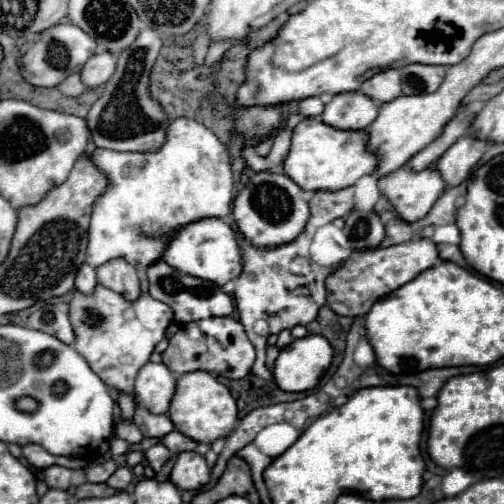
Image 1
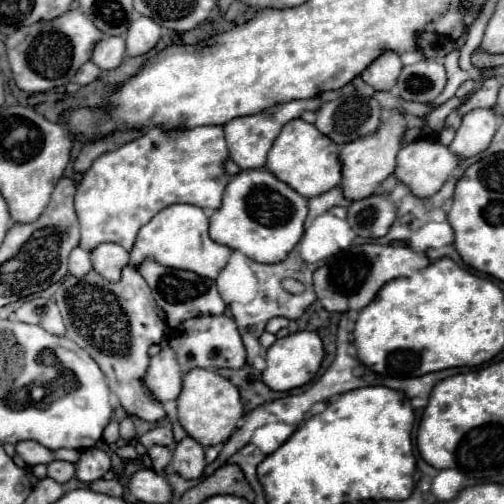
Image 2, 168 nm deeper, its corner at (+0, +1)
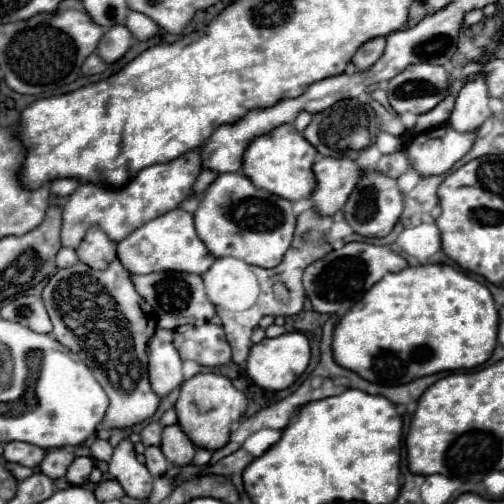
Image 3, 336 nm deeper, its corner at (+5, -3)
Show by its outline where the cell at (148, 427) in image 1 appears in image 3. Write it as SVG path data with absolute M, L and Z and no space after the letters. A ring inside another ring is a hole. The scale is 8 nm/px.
M114 259L106 271L94 271L84 263L58 269L44 287L42 299L54 323L56 339L90 367L110 399L102 425L106 429L122 429L152 417L160 397L148 381L146 345L156 331L156 321L148 319L142 309L142 297L136 293L122 263Z

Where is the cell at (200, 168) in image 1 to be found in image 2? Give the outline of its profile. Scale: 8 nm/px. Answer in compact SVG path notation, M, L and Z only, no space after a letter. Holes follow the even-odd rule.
M151 127L123 147L99 155L75 193L75 213L81 231L79 247L91 251L91 247L109 241L131 251L139 227L169 205L191 203L219 209L223 187L231 179L223 171L225 159L229 155L221 127L195 127L191 131L169 133Z

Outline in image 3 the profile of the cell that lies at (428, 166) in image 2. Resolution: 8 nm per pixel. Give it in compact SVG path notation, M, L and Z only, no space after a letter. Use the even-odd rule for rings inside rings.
M450 125L418 133L404 149L410 167L420 177L446 173L474 145L476 133L458 133Z

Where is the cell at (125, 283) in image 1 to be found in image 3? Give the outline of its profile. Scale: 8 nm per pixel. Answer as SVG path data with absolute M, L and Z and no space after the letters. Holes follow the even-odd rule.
M90 227L76 253L88 267L104 271L110 265L110 259L116 259L116 243L110 241L98 227Z

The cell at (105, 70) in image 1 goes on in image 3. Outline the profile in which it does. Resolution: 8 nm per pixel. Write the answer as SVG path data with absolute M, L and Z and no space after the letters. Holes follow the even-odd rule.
M124 25L112 27L110 31L104 33L104 37L98 43L98 57L104 63L114 63L118 61L132 45L132 35Z

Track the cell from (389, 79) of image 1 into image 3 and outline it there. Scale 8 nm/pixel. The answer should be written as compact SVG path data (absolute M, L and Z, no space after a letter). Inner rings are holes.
M384 37L372 39L372 41L364 43L364 45L356 51L352 63L356 65L358 71L368 71L368 69L384 55L384 47L386 47L386 39L384 39Z

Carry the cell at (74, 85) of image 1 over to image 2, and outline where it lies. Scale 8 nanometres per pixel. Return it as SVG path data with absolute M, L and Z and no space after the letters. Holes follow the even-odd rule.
M87 61L87 63L79 69L79 75L75 75L75 81L77 81L79 85L87 85L87 83L95 81L95 79L99 77L99 73L101 73L101 69L99 69L93 61Z

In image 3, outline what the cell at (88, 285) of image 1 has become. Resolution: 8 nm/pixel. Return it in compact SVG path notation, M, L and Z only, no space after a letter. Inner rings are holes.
M62 247L62 249L58 251L58 255L56 255L56 265L58 265L60 269L64 269L64 267L72 267L74 263L78 263L76 251L74 251L74 249L68 249L68 247Z

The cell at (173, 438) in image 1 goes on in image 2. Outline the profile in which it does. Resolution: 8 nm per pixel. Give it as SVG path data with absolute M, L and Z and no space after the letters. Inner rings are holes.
M167 425L167 427L155 427L155 429L147 431L139 441L141 441L141 445L145 445L147 449L149 449L151 445L165 445L165 447L173 447L173 443L175 443L173 433L171 433L171 427L169 427L169 425Z

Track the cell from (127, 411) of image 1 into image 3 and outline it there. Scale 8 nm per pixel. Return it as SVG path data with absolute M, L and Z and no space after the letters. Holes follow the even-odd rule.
M128 437L122 439L120 445L114 449L108 467L110 475L122 485L128 497L148 499L154 485L154 477L148 473L148 469L142 463L138 463L134 445Z

